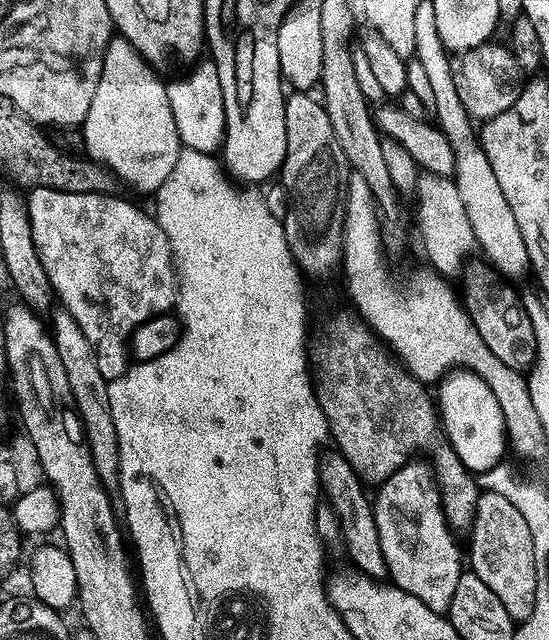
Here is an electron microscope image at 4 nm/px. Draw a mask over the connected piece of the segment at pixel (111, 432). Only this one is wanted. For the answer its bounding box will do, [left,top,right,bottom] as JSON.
[49,309,119,489]

